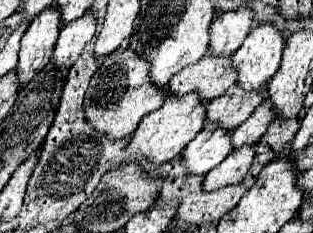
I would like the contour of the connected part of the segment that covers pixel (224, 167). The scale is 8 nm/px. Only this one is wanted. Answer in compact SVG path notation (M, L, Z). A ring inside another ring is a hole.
M244 144L236 150L232 150L214 170L210 170L204 178L204 190L214 192L226 184L238 184L242 176L246 174L248 166L252 164L252 158L256 154L258 144Z

